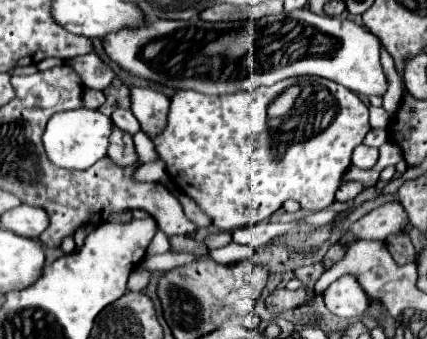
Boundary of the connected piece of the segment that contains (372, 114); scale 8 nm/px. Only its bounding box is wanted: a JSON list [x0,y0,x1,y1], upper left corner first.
[369,106,390,128]

